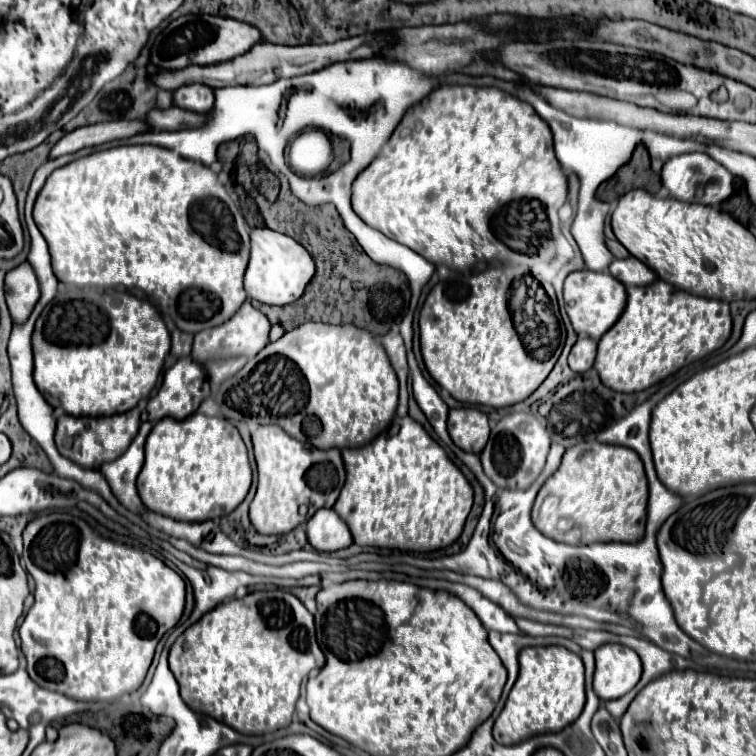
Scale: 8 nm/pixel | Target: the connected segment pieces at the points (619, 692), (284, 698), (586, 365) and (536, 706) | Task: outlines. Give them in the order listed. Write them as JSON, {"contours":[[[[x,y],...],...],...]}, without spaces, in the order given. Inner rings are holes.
{"contours":[[[[602,645],[594,651],[596,671],[594,671],[594,693],[602,701],[618,699],[626,695],[638,681],[642,673],[640,657],[624,645]]],[[[282,589],[254,591],[242,599],[220,603],[198,623],[188,627],[170,649],[170,669],[188,707],[244,735],[264,735],[288,727],[300,697],[302,681],[312,669],[320,667],[324,667],[324,653],[316,643],[314,617],[300,599]]],[[[580,337],[568,355],[568,365],[576,373],[592,369],[596,359],[596,341],[590,337]]],[[[526,647],[520,651],[520,675],[494,723],[494,739],[502,745],[516,745],[532,735],[556,733],[570,725],[584,707],[584,665],[566,647]]]]}

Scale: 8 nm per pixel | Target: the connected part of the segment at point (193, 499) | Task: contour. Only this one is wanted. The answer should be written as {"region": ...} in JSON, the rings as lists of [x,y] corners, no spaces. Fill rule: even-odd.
{"region":[[[194,413],[184,421],[162,419],[146,439],[146,461],[138,475],[142,503],[178,521],[216,519],[216,513],[232,513],[246,497],[252,483],[252,469],[246,445],[236,427],[226,419]]]}

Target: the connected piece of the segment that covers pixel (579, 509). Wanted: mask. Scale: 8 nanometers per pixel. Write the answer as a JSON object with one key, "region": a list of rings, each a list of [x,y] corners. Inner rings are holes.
{"region":[[[586,443],[566,449],[558,471],[542,485],[534,507],[536,529],[560,543],[590,545],[604,541],[638,543],[644,537],[648,481],[640,457],[620,445]]]}

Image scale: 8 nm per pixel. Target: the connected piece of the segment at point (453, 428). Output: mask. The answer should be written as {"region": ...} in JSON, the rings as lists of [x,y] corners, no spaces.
{"region":[[[472,407],[452,409],[448,415],[448,433],[456,447],[480,455],[490,435],[488,417]]]}

